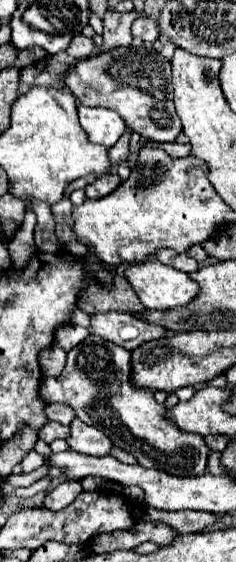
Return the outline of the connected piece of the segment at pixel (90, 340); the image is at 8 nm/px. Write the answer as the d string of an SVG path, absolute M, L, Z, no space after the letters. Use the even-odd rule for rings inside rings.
M89 333L85 341L75 345L67 353L67 365L63 373L55 381L41 381L39 395L47 403L67 403L75 409L75 415L85 421L91 427L97 427L103 431L117 447L125 449L127 453L135 455L137 463L141 467L151 467L151 469L161 469L171 475L179 477L191 477L191 475L203 475L205 465L207 465L207 445L205 439L199 437L197 433L183 433L169 417L167 417L167 407L159 405L153 399L151 389L137 389L129 381L131 373L131 353L127 349L119 349L119 345L111 345L111 341L103 341L101 337L95 337Z

